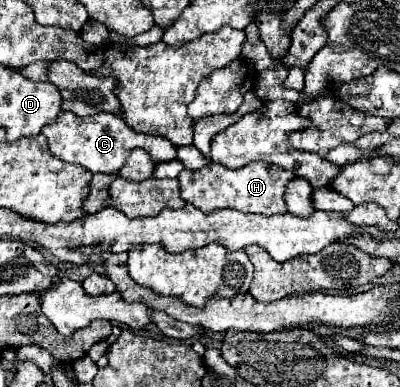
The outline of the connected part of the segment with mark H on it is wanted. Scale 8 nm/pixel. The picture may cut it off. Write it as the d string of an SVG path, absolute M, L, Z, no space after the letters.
M250 162L236 170L230 170L222 164L208 164L200 170L182 170L178 182L180 182L182 198L206 214L222 208L232 208L250 214L274 216L274 214L286 214L284 192L286 192L286 184L292 178L294 172L290 170L266 162Z

